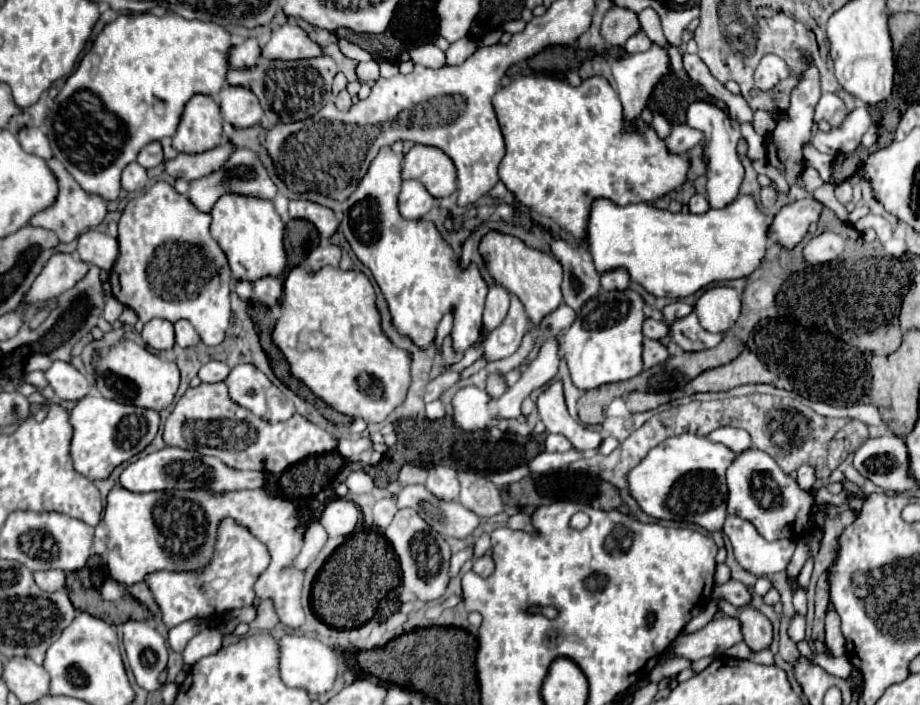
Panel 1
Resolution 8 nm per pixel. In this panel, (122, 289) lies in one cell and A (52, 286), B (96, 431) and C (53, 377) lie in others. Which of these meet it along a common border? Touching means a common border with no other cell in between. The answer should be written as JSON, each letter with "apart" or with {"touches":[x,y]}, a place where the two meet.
{"A":"apart","B":"apart","C":"apart"}

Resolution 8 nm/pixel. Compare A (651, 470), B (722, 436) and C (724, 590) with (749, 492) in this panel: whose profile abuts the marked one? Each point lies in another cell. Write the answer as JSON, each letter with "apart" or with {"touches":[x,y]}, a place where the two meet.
{"A":{"touches":[726,485]},"B":{"touches":[744,450]},"C":"apart"}

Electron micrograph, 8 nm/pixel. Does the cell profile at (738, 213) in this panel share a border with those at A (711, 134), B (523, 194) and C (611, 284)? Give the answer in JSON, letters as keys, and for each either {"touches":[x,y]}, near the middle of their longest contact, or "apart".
{"A":{"touches":[726,203]},"B":{"touches":[615,203]},"C":{"touches":[618,268]}}

